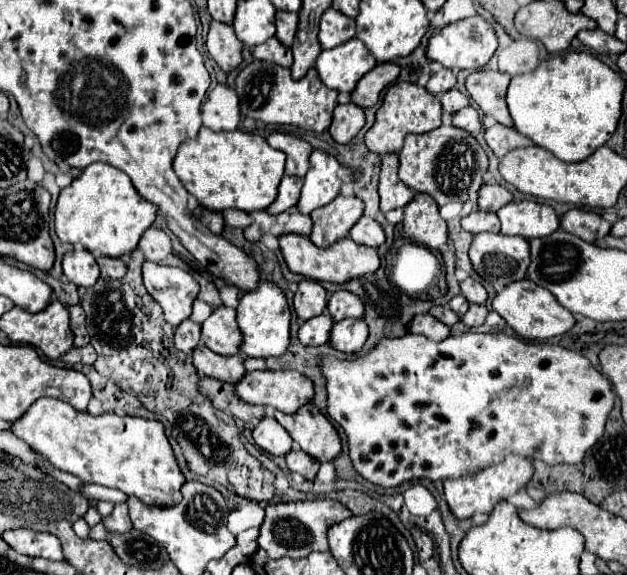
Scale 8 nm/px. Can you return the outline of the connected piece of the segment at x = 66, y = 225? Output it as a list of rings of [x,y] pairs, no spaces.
[[[92,163],[60,191],[54,209],[54,231],[62,243],[82,245],[92,255],[122,257],[132,253],[142,233],[154,223],[156,207],[140,199],[130,179],[106,163]]]

